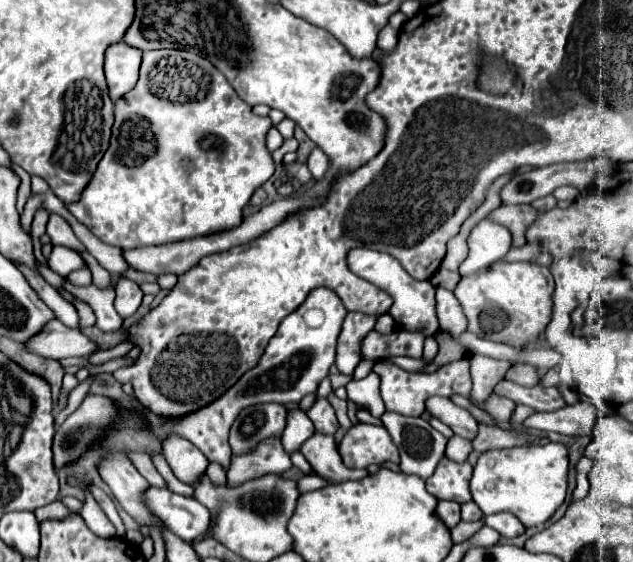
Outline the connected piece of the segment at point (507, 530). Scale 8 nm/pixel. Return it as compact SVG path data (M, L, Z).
M513 513L487 515L483 521L485 521L485 525L493 527L495 531L499 531L503 537L517 537L517 535L525 533L525 525Z

